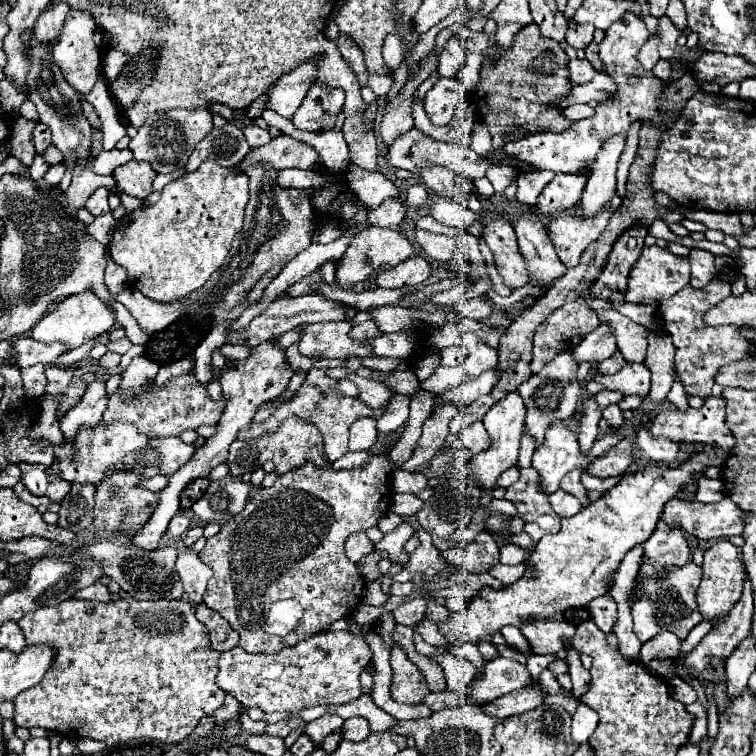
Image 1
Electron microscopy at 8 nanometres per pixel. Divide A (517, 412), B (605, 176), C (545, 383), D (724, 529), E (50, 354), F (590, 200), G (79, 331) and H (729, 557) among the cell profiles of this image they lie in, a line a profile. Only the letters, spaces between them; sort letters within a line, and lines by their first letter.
A
B F
C
D
E
G
H

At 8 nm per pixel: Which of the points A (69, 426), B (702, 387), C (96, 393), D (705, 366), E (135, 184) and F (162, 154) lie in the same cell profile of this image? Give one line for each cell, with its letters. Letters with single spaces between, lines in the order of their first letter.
A C
B D
E
F

